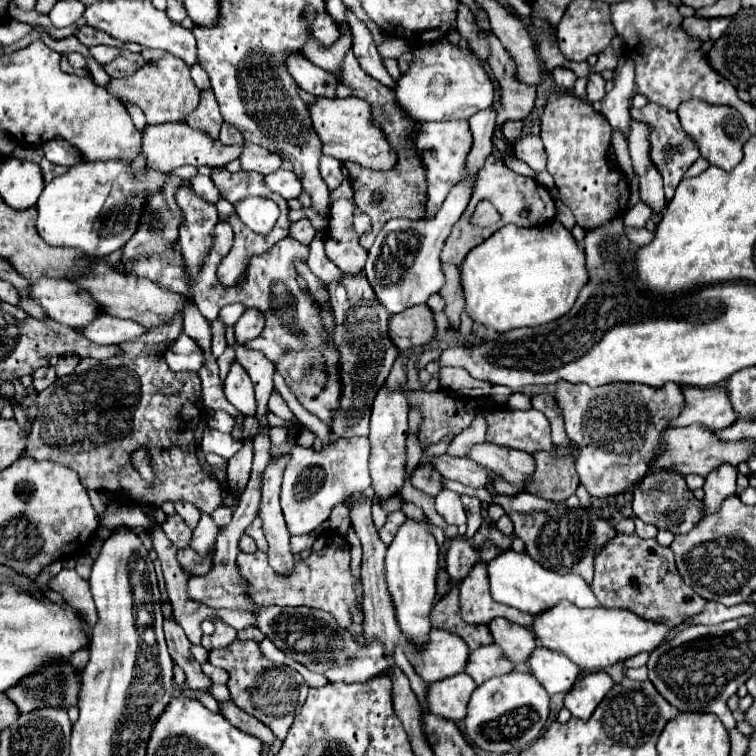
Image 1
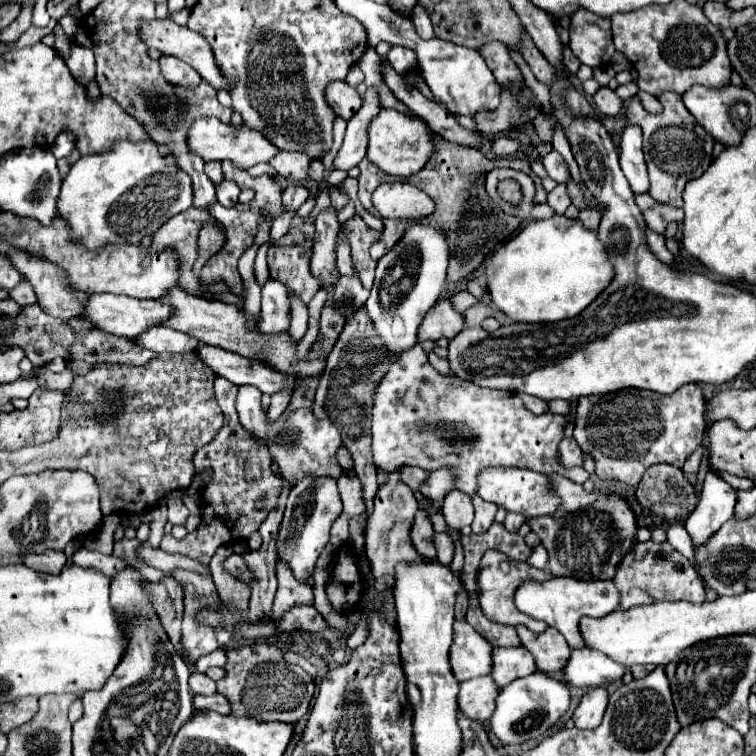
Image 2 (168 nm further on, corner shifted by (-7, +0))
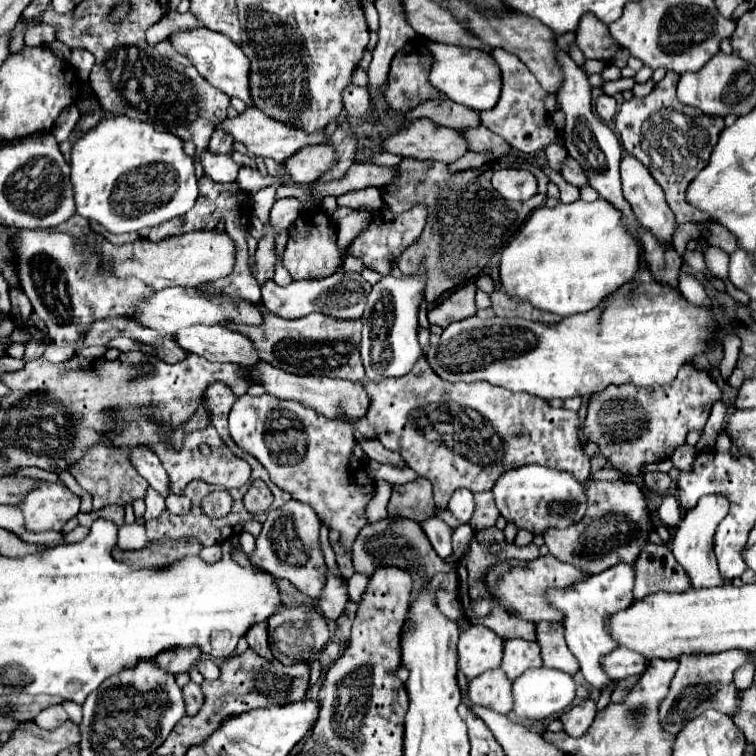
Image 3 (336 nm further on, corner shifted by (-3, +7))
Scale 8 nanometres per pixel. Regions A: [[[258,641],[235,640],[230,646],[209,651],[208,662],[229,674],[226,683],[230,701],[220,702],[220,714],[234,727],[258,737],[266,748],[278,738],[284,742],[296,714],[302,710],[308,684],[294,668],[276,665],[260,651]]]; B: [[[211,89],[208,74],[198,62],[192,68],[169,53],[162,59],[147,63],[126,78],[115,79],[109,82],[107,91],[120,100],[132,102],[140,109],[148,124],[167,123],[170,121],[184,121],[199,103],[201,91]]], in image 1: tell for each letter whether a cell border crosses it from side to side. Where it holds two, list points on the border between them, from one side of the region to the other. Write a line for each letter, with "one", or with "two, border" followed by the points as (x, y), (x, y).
A: two, border (231, 701), (243, 711), (255, 716), (277, 737)
B: two, border (191, 68), (191, 78), (201, 90)

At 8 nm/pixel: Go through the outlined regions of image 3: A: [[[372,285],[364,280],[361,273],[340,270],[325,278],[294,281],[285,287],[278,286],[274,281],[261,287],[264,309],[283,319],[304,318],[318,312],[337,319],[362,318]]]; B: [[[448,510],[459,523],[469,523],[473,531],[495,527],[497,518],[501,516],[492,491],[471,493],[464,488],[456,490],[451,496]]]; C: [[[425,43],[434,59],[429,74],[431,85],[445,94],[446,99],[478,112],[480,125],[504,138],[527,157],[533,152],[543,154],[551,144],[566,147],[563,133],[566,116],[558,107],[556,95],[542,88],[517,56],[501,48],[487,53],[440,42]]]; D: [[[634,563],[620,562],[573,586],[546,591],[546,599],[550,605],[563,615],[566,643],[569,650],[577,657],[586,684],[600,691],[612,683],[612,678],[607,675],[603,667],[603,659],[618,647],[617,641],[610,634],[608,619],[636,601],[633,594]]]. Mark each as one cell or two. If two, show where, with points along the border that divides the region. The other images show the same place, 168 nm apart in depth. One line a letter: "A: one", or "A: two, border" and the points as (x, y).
A: one
B: two, border (474, 493), (475, 506), (469, 522)
C: two, border (490, 52), (490, 55), (500, 69), (500, 96), (494, 106), (479, 113)
D: one

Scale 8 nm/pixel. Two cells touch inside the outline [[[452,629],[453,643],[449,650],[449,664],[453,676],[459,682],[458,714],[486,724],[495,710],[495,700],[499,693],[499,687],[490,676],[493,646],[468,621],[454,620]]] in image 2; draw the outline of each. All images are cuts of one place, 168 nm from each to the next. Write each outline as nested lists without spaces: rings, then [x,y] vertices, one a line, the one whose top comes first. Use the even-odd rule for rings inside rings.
[[[454,620],[452,629],[449,664],[457,682],[490,675],[493,646],[468,621]]]
[[[490,675],[472,677],[468,681],[459,682],[458,714],[486,724],[495,710],[498,693],[499,687]]]

